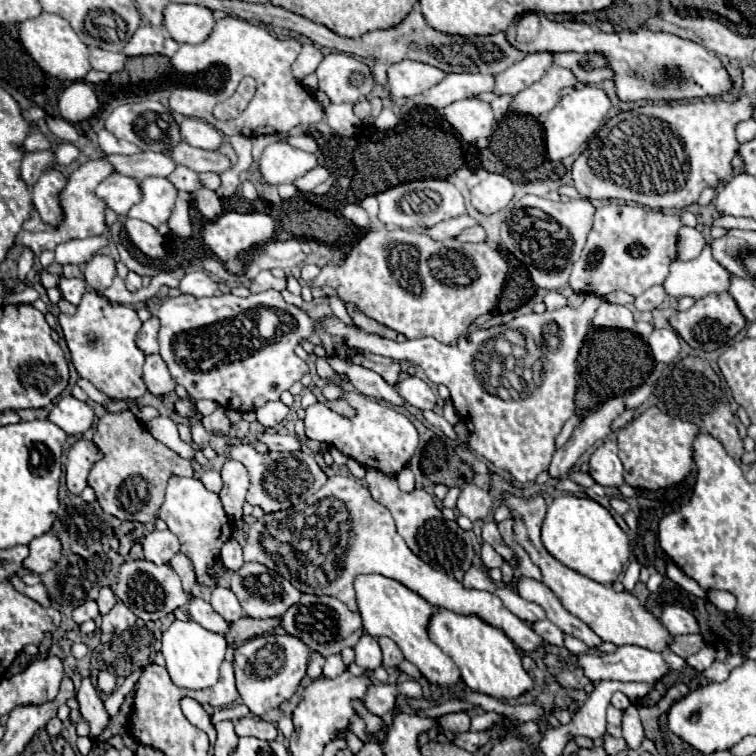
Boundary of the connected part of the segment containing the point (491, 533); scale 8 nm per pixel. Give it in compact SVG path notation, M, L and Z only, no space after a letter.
M485 520L481 538L483 538L485 542L489 542L505 560L511 560L511 558L515 556L515 552L511 552L511 548L507 548L507 546L503 544L503 540L501 540L501 536L499 536L499 530L497 530L497 524L495 524L493 520Z

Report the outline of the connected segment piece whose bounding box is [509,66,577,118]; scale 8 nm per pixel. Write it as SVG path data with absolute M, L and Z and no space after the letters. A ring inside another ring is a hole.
M551 66L539 82L533 82L529 88L515 94L509 110L539 118L559 102L559 94L563 88L575 86L575 84L577 80L575 76L571 76L571 72L559 66Z

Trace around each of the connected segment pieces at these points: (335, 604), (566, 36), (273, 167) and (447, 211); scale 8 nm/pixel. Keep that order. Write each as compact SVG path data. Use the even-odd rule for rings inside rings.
M301 594L299 604L291 606L283 616L283 628L287 634L299 638L309 652L317 652L321 656L339 654L343 648L353 648L357 640L363 636L361 616L351 612L341 600L333 596L315 596L315 594Z
M531 12L515 20L507 30L507 40L515 44L515 48L523 52L581 52L581 54L601 54L607 60L607 68L613 72L613 82L619 100L623 102L673 102L673 100L693 100L693 98L705 98L705 96L723 96L733 90L733 82L723 66L723 62L703 48L697 42L683 40L669 32L651 32L647 28L639 28L637 32L603 32L595 24L585 22L553 22L543 14Z
M271 144L263 150L259 160L259 172L267 184L293 184L305 172L317 166L317 158L311 152L293 148L289 144Z
M439 178L403 182L395 188L379 192L375 198L379 202L379 220L383 224L391 224L399 228L413 228L413 226L429 228L441 220L449 220L465 214L465 202L461 192L451 182L439 180Z

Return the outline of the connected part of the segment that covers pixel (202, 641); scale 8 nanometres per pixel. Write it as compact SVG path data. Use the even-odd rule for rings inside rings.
M175 620L161 636L161 652L167 662L165 668L173 684L189 690L201 690L215 684L215 680L219 678L219 666L225 658L225 648L227 648L227 642L223 634L209 632L203 626L195 624L193 620L185 620L185 622Z

